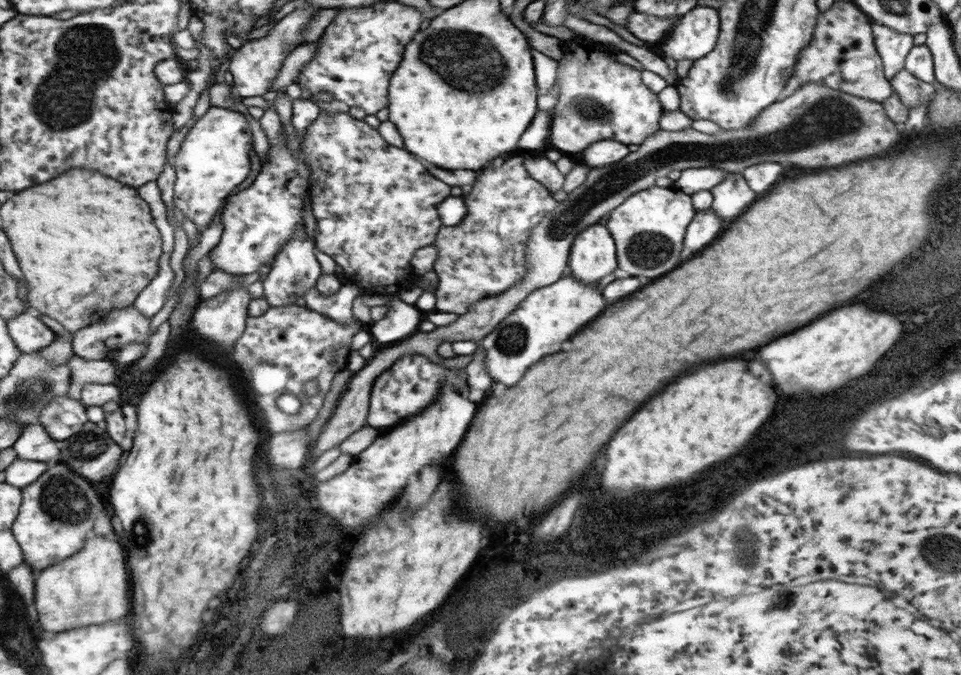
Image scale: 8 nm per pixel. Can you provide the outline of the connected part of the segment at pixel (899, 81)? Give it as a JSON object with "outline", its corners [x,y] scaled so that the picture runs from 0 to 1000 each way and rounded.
{"outline":[[[942,101],[925,120],[928,123],[929,136],[934,139],[937,151],[946,161],[959,157],[959,154],[966,157],[972,142],[972,136],[974,136],[971,124],[953,116]]]}

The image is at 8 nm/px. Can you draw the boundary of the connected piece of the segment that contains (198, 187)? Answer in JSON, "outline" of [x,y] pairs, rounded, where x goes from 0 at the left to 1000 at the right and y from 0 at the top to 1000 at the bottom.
{"outline":[[[221,157],[195,199],[182,233],[184,268],[181,302],[204,333],[212,335],[212,339],[221,335],[233,296],[260,264],[262,219],[264,196],[258,175],[245,163]]]}

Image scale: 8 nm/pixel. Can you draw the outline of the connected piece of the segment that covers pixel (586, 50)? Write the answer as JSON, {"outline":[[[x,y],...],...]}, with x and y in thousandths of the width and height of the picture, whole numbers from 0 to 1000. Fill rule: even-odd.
{"outline":[[[604,52],[589,61],[585,86],[581,89],[579,123],[582,126],[582,147],[579,160],[573,163],[574,181],[572,207],[581,222],[606,225],[612,216],[629,206],[639,206],[647,213],[668,213],[676,201],[688,193],[688,173],[694,166],[689,160],[685,141],[672,127],[669,104],[643,92],[639,86],[639,70],[625,71],[625,67],[608,59]]]}

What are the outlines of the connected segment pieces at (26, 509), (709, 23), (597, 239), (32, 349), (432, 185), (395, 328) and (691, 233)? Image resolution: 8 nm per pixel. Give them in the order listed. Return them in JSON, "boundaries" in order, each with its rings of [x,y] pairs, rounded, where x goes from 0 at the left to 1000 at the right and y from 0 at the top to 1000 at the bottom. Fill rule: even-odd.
{"boundaries":[[[[57,683],[40,714],[24,724],[25,744],[14,788],[25,813],[26,830],[36,847],[62,836],[89,812],[94,788],[110,759],[104,726],[98,719],[73,689]]],[[[725,7],[710,24],[682,71],[690,86],[725,90],[745,68],[748,44],[748,15]]],[[[620,330],[602,344],[596,356],[591,397],[608,419],[624,418],[643,397],[641,356],[633,336]]],[[[27,462],[9,474],[10,495],[25,523],[40,523],[54,513],[60,496],[35,462]]],[[[364,167],[349,169],[341,172],[335,169],[334,175],[330,178],[323,190],[323,199],[316,210],[318,234],[322,236],[324,252],[326,253],[326,287],[325,287],[325,305],[328,323],[330,329],[330,347],[329,359],[330,366],[335,369],[339,376],[347,379],[352,391],[358,397],[358,406],[361,415],[370,418],[373,427],[377,431],[387,430],[387,433],[400,433],[402,424],[414,424],[414,427],[404,427],[404,433],[418,433],[418,430],[425,430],[425,427],[416,427],[418,418],[425,418],[425,409],[429,406],[429,376],[431,370],[437,370],[445,361],[455,357],[455,348],[459,344],[461,335],[456,317],[456,302],[463,293],[468,290],[468,276],[462,273],[460,267],[452,264],[429,228],[427,228],[420,219],[414,219],[408,216],[398,204],[393,193],[390,193],[385,185],[381,184],[377,176],[370,176]]],[[[412,437],[406,444],[402,443],[404,468],[400,474],[393,474],[389,480],[386,477],[382,483],[387,505],[393,516],[404,513],[404,510],[408,513],[408,507],[420,505],[436,490],[435,483],[439,477],[441,462],[427,450],[420,450],[420,447]]],[[[739,305],[726,314],[713,347],[714,379],[722,379],[724,373],[741,361],[739,356],[743,356],[751,338],[752,329],[749,326],[751,323],[745,320],[745,314]]]]}

